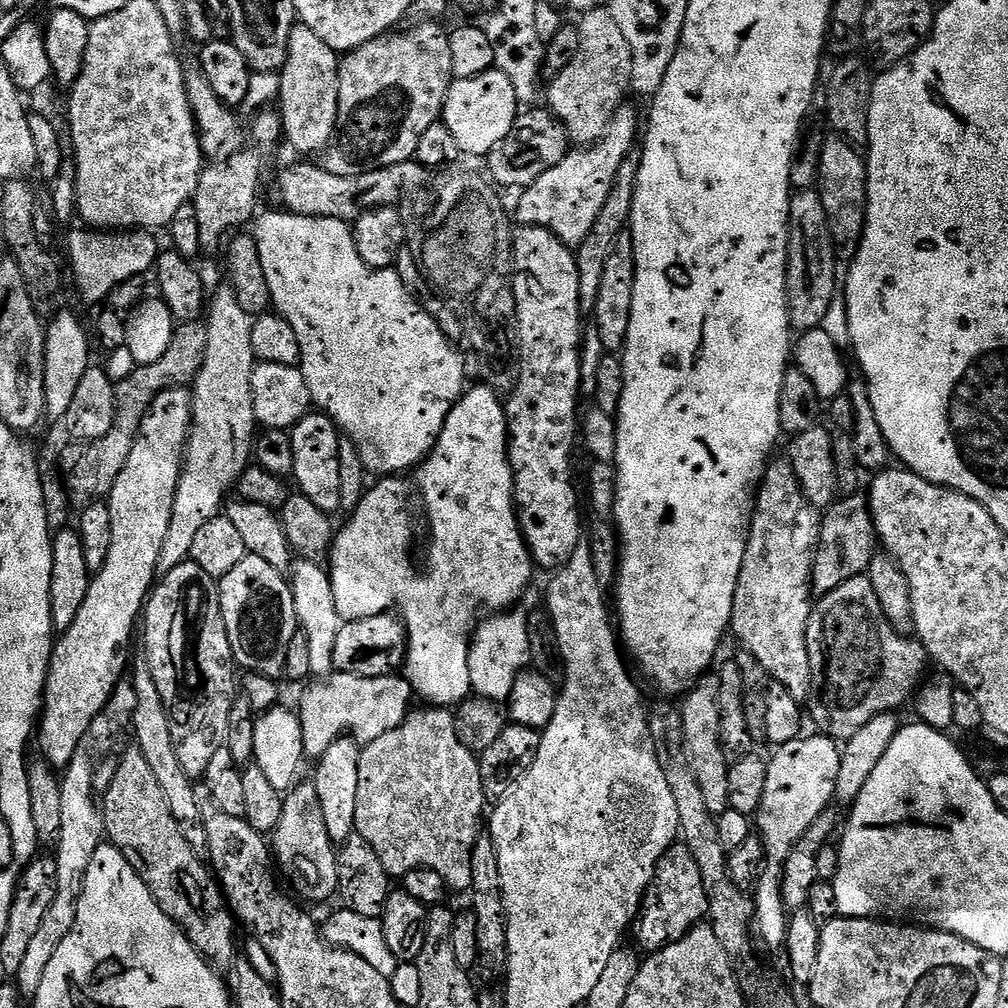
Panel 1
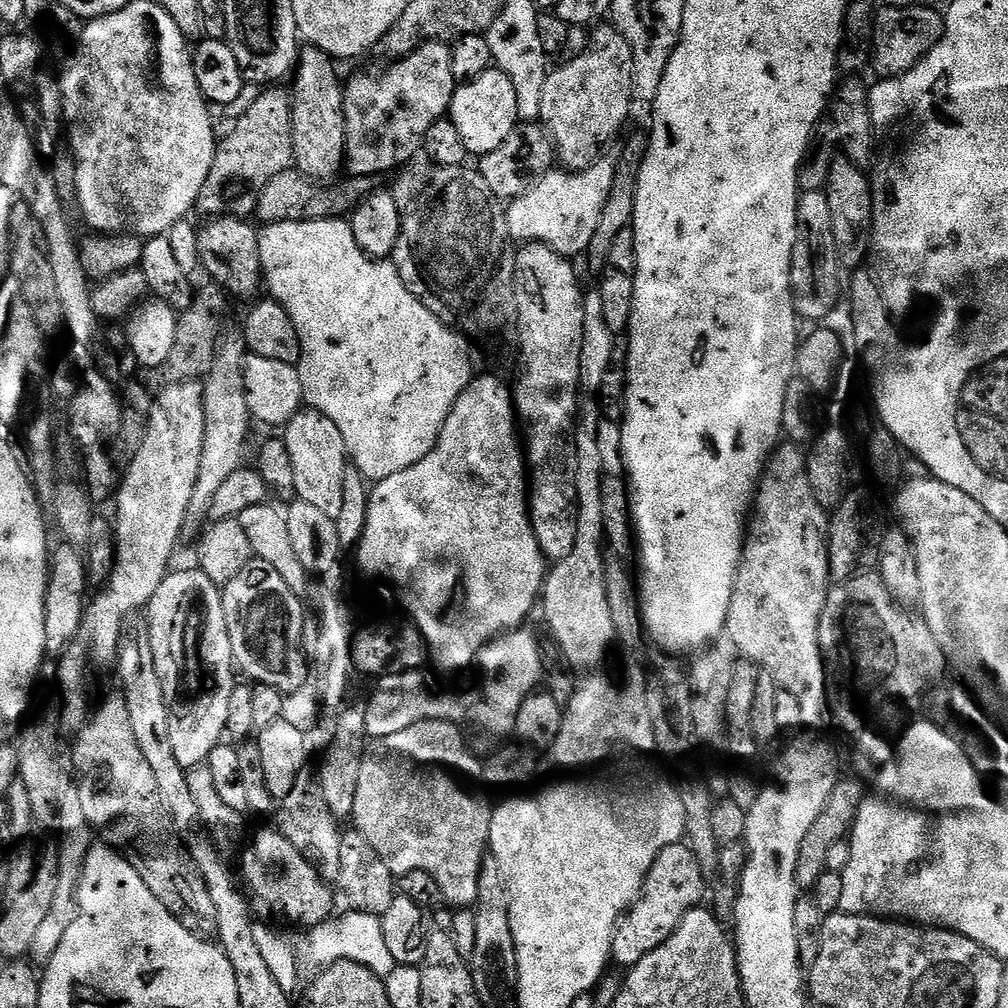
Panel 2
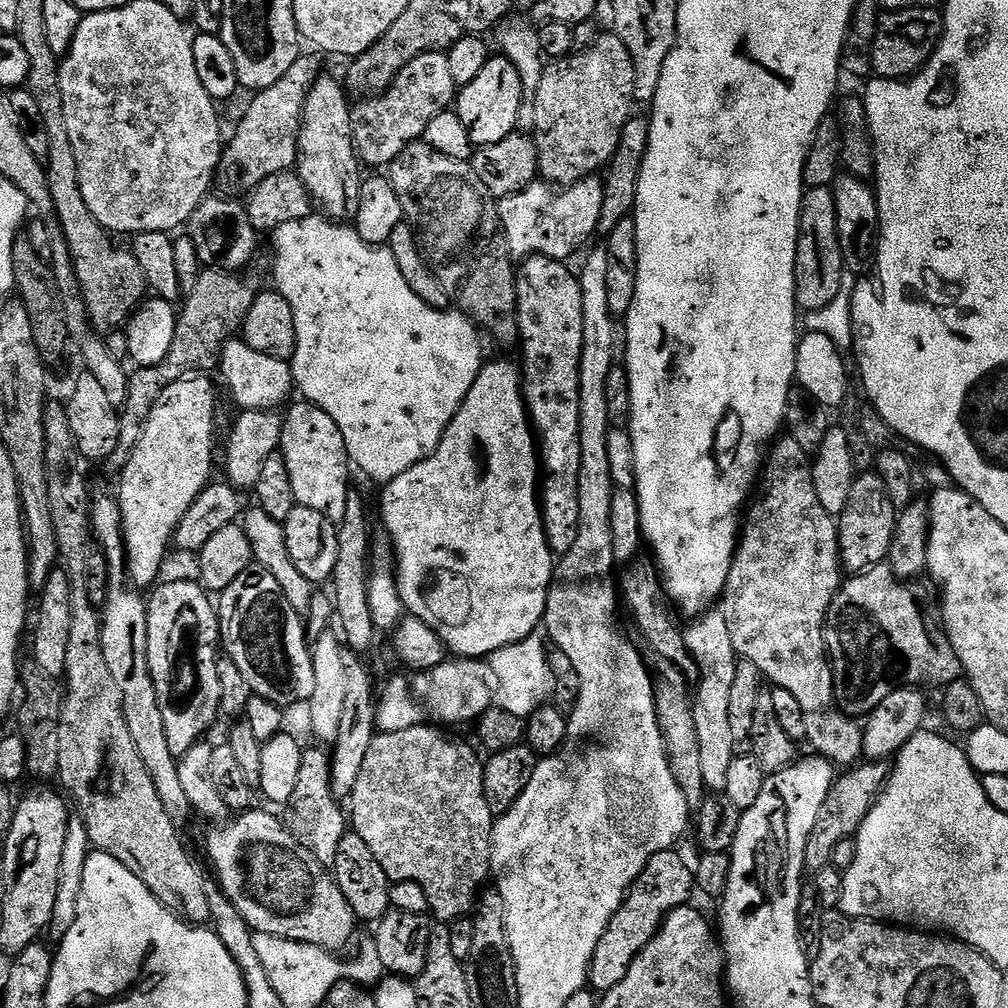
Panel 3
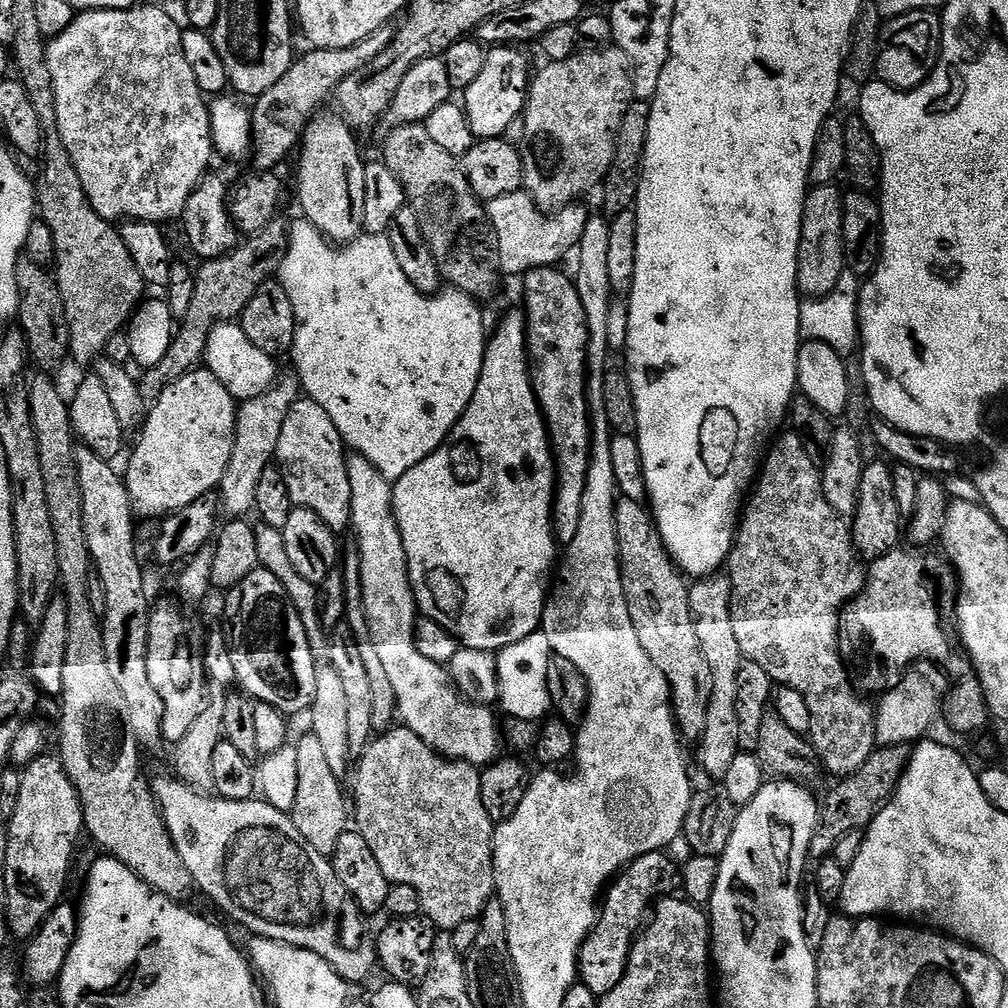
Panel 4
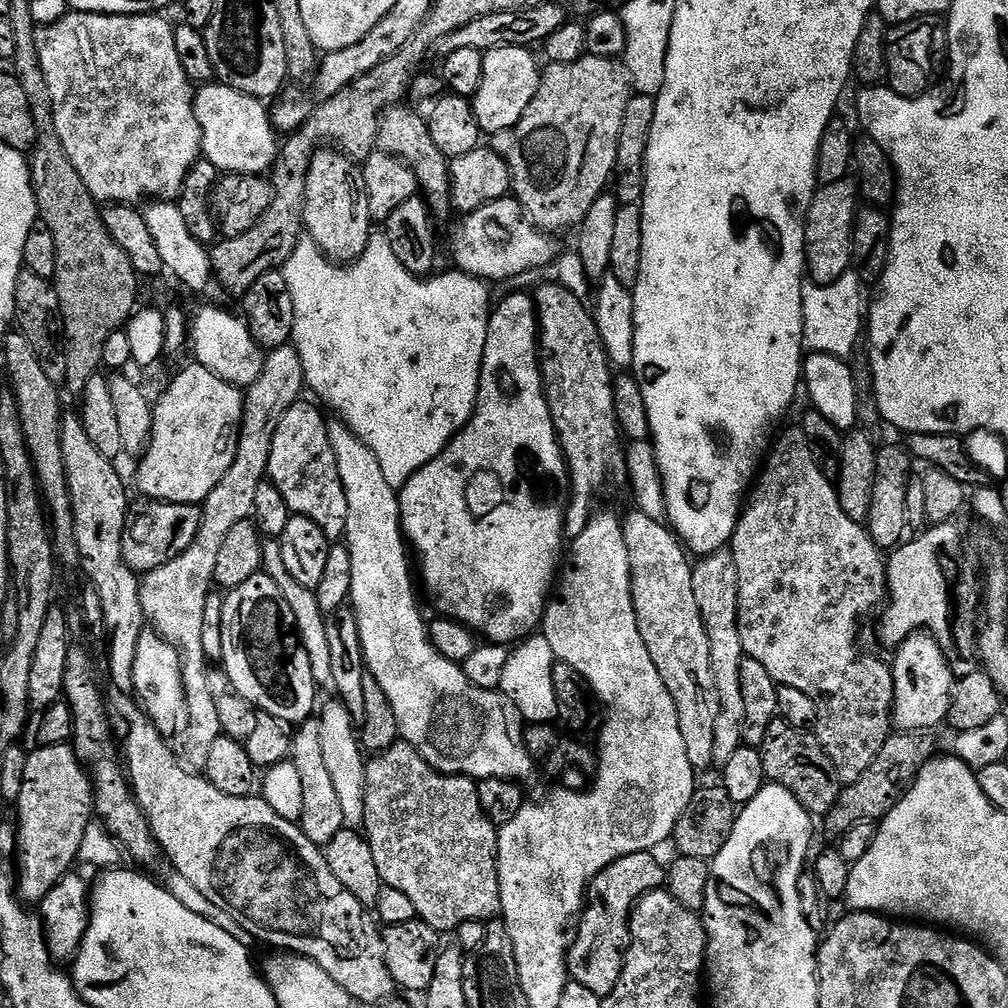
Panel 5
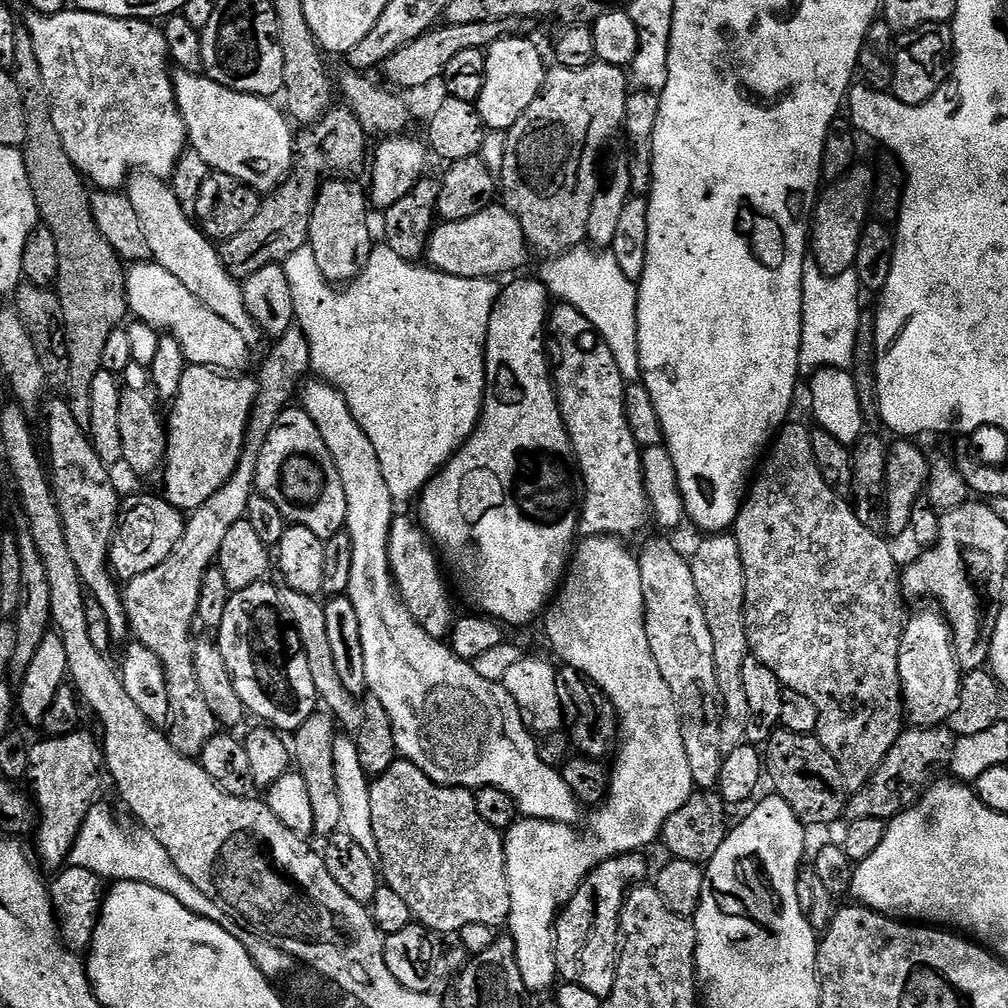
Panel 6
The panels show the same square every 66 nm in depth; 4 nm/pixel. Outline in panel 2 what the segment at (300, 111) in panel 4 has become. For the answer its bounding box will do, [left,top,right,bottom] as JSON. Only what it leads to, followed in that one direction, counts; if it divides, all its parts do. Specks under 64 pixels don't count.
[195,86,294,218]

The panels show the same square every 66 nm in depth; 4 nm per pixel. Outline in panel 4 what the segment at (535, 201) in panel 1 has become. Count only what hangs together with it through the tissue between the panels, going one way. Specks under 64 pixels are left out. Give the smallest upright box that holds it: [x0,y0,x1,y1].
[486,190,590,278]

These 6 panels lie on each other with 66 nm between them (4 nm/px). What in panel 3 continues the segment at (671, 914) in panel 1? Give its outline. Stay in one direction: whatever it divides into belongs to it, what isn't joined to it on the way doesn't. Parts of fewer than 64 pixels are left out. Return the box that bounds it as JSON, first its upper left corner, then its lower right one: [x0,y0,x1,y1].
[588,850,697,993]

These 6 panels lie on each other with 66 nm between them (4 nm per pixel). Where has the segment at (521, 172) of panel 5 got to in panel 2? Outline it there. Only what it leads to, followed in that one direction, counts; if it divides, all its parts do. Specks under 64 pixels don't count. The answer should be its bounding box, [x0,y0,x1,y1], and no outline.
[539,22,634,170]

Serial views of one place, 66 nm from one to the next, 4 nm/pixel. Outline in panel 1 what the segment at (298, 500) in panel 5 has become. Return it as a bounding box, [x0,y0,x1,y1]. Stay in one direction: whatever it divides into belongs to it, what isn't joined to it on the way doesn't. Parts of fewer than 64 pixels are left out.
[290,411,342,514]

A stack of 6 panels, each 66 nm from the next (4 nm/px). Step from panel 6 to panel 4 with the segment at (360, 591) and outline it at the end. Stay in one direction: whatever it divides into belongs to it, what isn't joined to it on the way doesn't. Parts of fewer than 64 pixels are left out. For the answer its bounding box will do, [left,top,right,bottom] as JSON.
[348,454,502,766]

